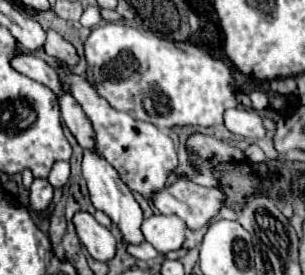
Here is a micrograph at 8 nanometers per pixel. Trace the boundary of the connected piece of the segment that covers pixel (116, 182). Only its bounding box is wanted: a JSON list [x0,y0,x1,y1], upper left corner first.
[82,148,144,244]

